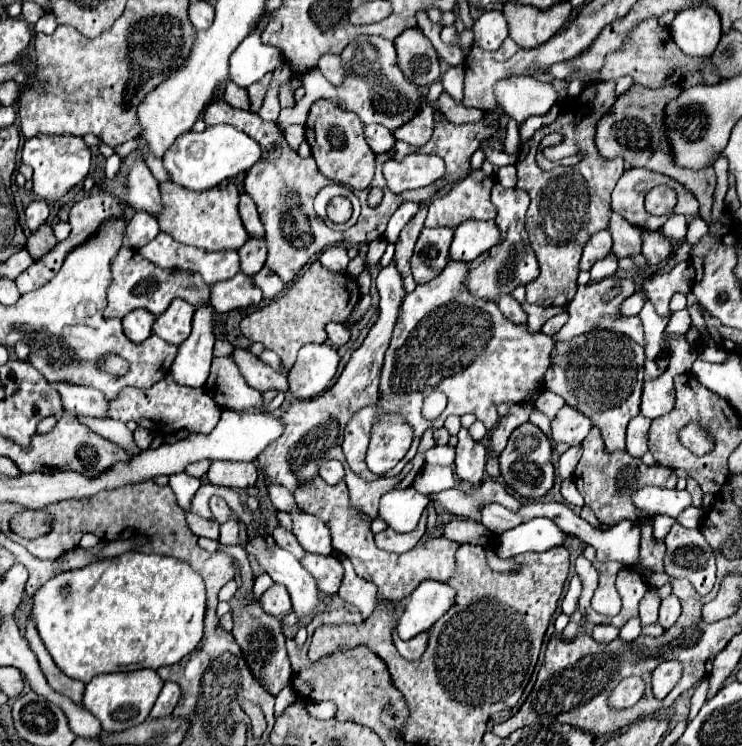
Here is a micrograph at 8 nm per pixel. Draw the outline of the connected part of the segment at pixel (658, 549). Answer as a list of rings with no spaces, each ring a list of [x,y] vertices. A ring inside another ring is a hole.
[[[652,520],[640,522],[642,544],[640,544],[640,564],[650,572],[664,572],[664,542],[652,538]]]

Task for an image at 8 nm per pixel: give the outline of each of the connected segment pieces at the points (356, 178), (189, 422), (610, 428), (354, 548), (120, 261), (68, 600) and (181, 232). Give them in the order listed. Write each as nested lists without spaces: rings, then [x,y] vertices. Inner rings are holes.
[[[330,100],[314,102],[306,122],[306,140],[312,148],[312,158],[316,160],[318,168],[330,180],[348,184],[350,188],[370,186],[376,170],[376,154],[364,140],[364,124],[356,112],[348,112]]]
[[[168,374],[146,390],[134,386],[124,388],[118,398],[110,402],[110,416],[120,422],[134,420],[138,426],[148,428],[152,434],[172,434],[182,428],[188,428],[190,432],[204,432],[205,428],[211,428],[211,431],[214,429],[220,420],[220,408],[202,388],[180,386]]]
[[[594,330],[570,342],[558,342],[544,384],[578,412],[592,418],[602,430],[608,452],[626,450],[626,426],[640,414],[644,384],[644,348],[634,340],[608,330]]]
[[[314,478],[312,482],[300,486],[294,494],[296,504],[304,508],[304,512],[312,512],[314,516],[320,516],[324,524],[328,524],[330,534],[332,534],[332,546],[334,550],[342,552],[346,558],[352,560],[354,570],[358,576],[374,582],[378,586],[378,594],[382,594],[388,600],[400,602],[402,598],[410,596],[410,592],[424,580],[438,580],[438,582],[448,582],[456,570],[454,554],[460,544],[446,540],[446,538],[430,538],[424,544],[418,544],[416,548],[404,552],[404,554],[394,554],[388,550],[380,550],[374,542],[374,534],[370,530],[370,520],[352,508],[348,488],[344,482],[330,486],[324,484],[324,480]]]
[[[122,246],[118,256],[112,262],[112,284],[108,288],[108,308],[104,310],[104,316],[108,318],[124,318],[128,312],[136,308],[144,308],[152,312],[154,316],[164,314],[164,310],[170,306],[174,298],[182,298],[188,304],[202,304],[210,296],[208,284],[202,280],[198,272],[186,272],[186,270],[164,270],[152,264],[150,260],[144,260],[136,250]]]
[[[126,552],[72,572],[60,572],[36,590],[32,602],[32,618],[46,650],[66,676],[82,682],[90,682],[98,674],[122,672],[122,668],[156,670],[180,662],[202,638],[204,610],[204,580],[198,572],[176,558],[144,552]]]
[[[172,182],[160,184],[160,194],[164,202],[164,212],[158,216],[162,232],[170,234],[174,240],[190,246],[198,246],[204,250],[240,250],[248,242],[248,232],[244,232],[242,220],[238,216],[238,198],[240,192],[236,184],[216,186],[204,192],[192,192],[188,188],[180,188]]]

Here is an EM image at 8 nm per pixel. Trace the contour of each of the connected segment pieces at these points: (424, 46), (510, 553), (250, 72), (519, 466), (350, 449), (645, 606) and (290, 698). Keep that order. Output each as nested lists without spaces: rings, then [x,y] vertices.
[[[420,28],[404,30],[396,40],[398,66],[416,84],[430,86],[440,76],[438,56],[432,42],[422,34]]]
[[[532,518],[516,528],[510,528],[498,536],[496,554],[508,559],[525,552],[546,552],[550,548],[562,546],[566,532],[562,532],[550,518]]]
[[[266,13],[258,23],[256,30],[234,50],[230,56],[230,80],[236,86],[248,88],[258,82],[264,74],[274,72],[282,66],[282,52],[274,46],[262,44],[260,35],[271,19],[272,14]]]
[[[532,422],[520,424],[520,428],[516,428],[510,434],[508,446],[500,454],[500,472],[506,480],[506,484],[512,486],[522,498],[536,500],[536,498],[544,496],[554,484],[554,466],[550,460],[550,452],[552,452],[550,440],[536,424],[532,424]]]
[[[364,408],[348,422],[348,426],[344,430],[342,450],[346,457],[346,462],[350,464],[352,472],[356,472],[364,480],[382,478],[382,476],[376,476],[376,474],[368,472],[366,460],[364,460],[374,420],[376,420],[376,408]]]
[[[650,584],[648,596],[644,596],[642,604],[640,604],[640,622],[642,626],[652,626],[658,622],[658,606],[660,606],[660,598],[654,592],[654,586]]]
[[[288,684],[278,696],[276,696],[276,718],[278,716],[282,716],[282,712],[292,704],[296,700],[296,696],[294,696],[294,690],[292,690],[292,686]]]

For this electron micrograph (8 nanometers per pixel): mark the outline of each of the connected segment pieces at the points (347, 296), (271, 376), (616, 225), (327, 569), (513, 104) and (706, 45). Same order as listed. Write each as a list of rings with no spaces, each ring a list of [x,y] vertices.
[[[316,260],[282,296],[274,298],[264,308],[248,314],[240,322],[240,330],[250,342],[260,342],[268,350],[274,350],[282,358],[282,364],[290,370],[296,362],[296,354],[300,346],[310,342],[324,342],[326,340],[324,326],[332,320],[344,322],[358,300],[360,300],[360,292],[356,280],[352,280],[350,276],[328,272]]]
[[[234,348],[232,352],[232,360],[238,364],[244,380],[256,388],[266,392],[268,388],[278,388],[278,390],[288,390],[288,380],[286,376],[274,372],[270,366],[266,366],[262,360],[258,360],[254,354],[250,354],[248,350],[242,348]]]
[[[614,212],[608,230],[610,230],[612,240],[614,240],[612,252],[616,256],[620,256],[620,258],[632,258],[632,256],[642,254],[642,234],[640,234],[640,228],[628,224],[622,216],[618,216]]]
[[[308,554],[302,558],[304,568],[314,574],[320,592],[332,596],[338,592],[338,586],[342,582],[342,564],[336,560],[336,556],[320,556],[320,554]]]
[[[510,76],[500,80],[494,92],[500,108],[518,124],[532,114],[546,114],[558,100],[558,92],[552,84],[544,84],[532,76]]]
[[[708,6],[686,8],[676,14],[670,34],[684,54],[706,58],[720,42],[720,18],[716,10]]]

